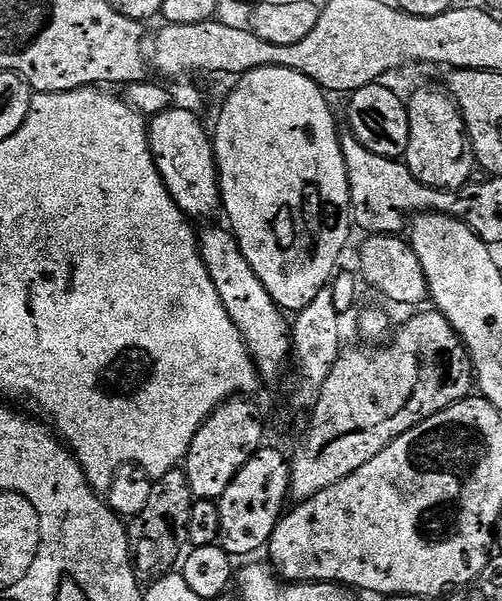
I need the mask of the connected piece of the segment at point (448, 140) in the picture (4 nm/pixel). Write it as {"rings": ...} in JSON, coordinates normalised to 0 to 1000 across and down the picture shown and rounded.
{"rings":[[[839,143],[823,158],[813,158],[815,211],[819,226],[811,233],[811,253],[805,260],[805,273],[811,281],[829,293],[845,309],[857,309],[869,316],[916,316],[918,311],[936,308],[944,295],[946,265],[942,260],[942,238],[934,235],[934,216],[926,211],[926,201],[918,183],[902,166],[902,158],[878,150],[871,143]]]}

